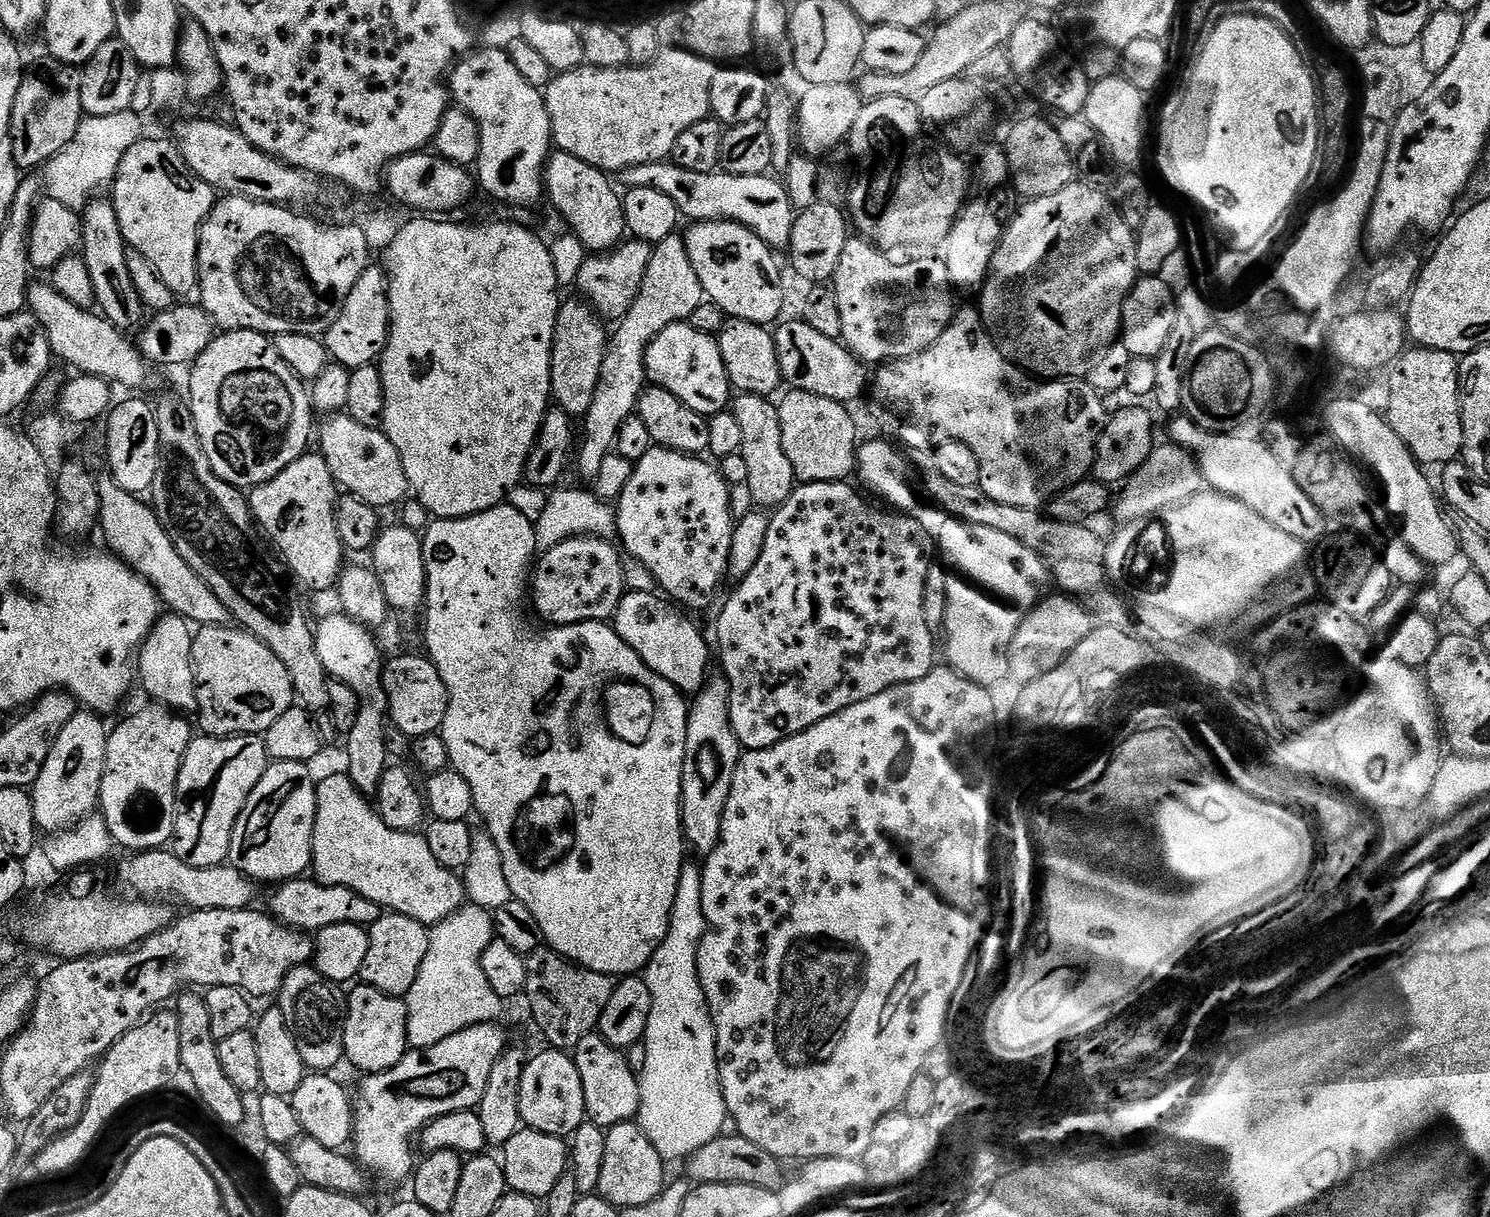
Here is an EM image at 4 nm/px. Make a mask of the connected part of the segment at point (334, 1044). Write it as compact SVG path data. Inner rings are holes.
M305 966L290 970L282 982L278 993L278 1007L282 1010L282 1018L286 1018L286 1026L290 1034L294 1034L294 1042L298 1042L298 1054L302 1054L305 1069L312 1072L331 1073L332 1068L342 1064L344 1060L344 1026L343 1019L346 1011L346 1000L341 989L329 982L315 966Z

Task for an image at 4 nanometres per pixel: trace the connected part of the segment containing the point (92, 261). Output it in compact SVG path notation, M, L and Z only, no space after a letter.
M111 199L89 200L82 211L79 251L86 262L86 270L90 270L90 282L94 282L95 307L99 309L104 319L121 330L139 329L146 316L144 303L134 290L130 268L126 266L126 254L129 250L122 238L122 226L118 226L118 214Z

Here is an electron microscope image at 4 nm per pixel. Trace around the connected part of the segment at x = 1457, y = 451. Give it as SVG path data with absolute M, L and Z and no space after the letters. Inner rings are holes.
M1409 347L1391 365L1388 376L1388 425L1406 442L1421 465L1443 466L1461 459L1464 427L1460 413L1460 360L1452 352Z

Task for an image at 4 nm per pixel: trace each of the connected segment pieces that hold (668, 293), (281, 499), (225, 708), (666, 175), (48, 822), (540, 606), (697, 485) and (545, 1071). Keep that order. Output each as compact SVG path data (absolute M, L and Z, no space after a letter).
M677 234L655 244L650 266L646 266L646 278L642 278L642 290L638 290L634 306L630 306L628 313L615 325L616 333L611 333L608 353L602 358L598 390L594 390L594 402L590 402L590 410L582 417L584 441L581 444L579 441L574 456L574 468L576 464L582 479L592 480L603 470L623 422L636 411L638 398L646 387L644 352L650 342L671 324L687 322L690 314L694 314L705 300L702 282L698 282L698 274L694 274L694 266L690 266L683 235Z
M319 454L298 457L269 484L251 489L247 497L259 531L272 539L287 571L291 575L293 572L300 579L301 586L312 592L335 589L346 567L346 549L338 538L336 526L337 499L338 485L330 474L330 466L326 466L323 456Z
M239 626L201 627L192 637L192 665L196 675L196 712L200 716L199 731L205 736L242 736L264 734L288 710L293 708L296 691L292 689L290 674L258 637Z
M803 154L793 155L790 166L786 166L786 170L782 174L784 180L784 188L771 175L763 176L735 176L734 174L726 174L719 170L715 172L707 172L706 174L698 174L694 170L682 170L682 166L673 164L668 160L659 160L658 162L650 162L642 166L630 166L619 173L618 180L624 183L625 189L629 188L653 188L658 190L658 194L666 194L666 198L670 198L670 202L674 202L674 206L678 206L681 217L688 222L699 222L702 220L732 220L736 224L746 226L758 238L762 238L762 242L766 242L769 248L773 250L787 249L790 242L790 230L794 219L794 209L796 212L806 210L810 206L814 206L818 199L816 187L818 186L818 178L820 177L821 165L817 163L811 156Z
M87 710L77 711L50 750L50 758L42 766L42 774L30 789L34 802L36 827L44 834L59 834L75 828L81 820L93 815L100 802L102 774L106 766L106 746L109 729L99 715Z
M575 536L541 555L544 557L537 568L535 565L530 588L534 596L536 592L537 614L549 620L549 625L600 622L618 606L626 591L626 566L620 562L621 553L610 544L604 538Z
M652 446L630 470L632 473L620 492L620 501L614 504L616 536L624 543L623 551L628 551L631 559L652 575L655 587L669 601L684 610L706 607L728 576L730 542L736 525L730 485L720 477L719 467L712 465L711 468L704 458L659 446Z
M547 1051L525 1063L520 1087L520 1119L539 1132L568 1138L586 1121L582 1078L578 1078L578 1066L567 1051Z

